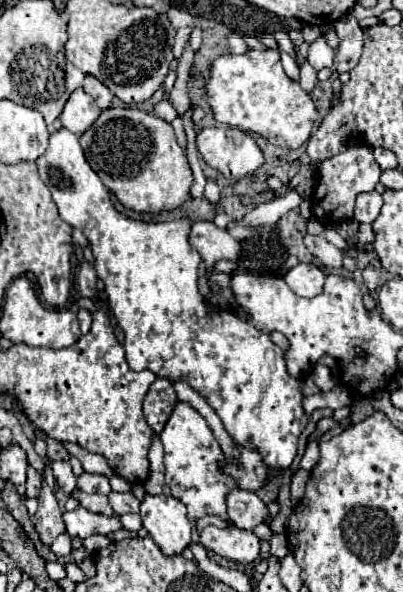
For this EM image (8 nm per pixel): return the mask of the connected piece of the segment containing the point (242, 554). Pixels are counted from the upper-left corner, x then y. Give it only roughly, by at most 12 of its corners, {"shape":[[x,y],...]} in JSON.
{"shape":[[206,526],[200,544],[234,562],[258,558],[254,532]]}

